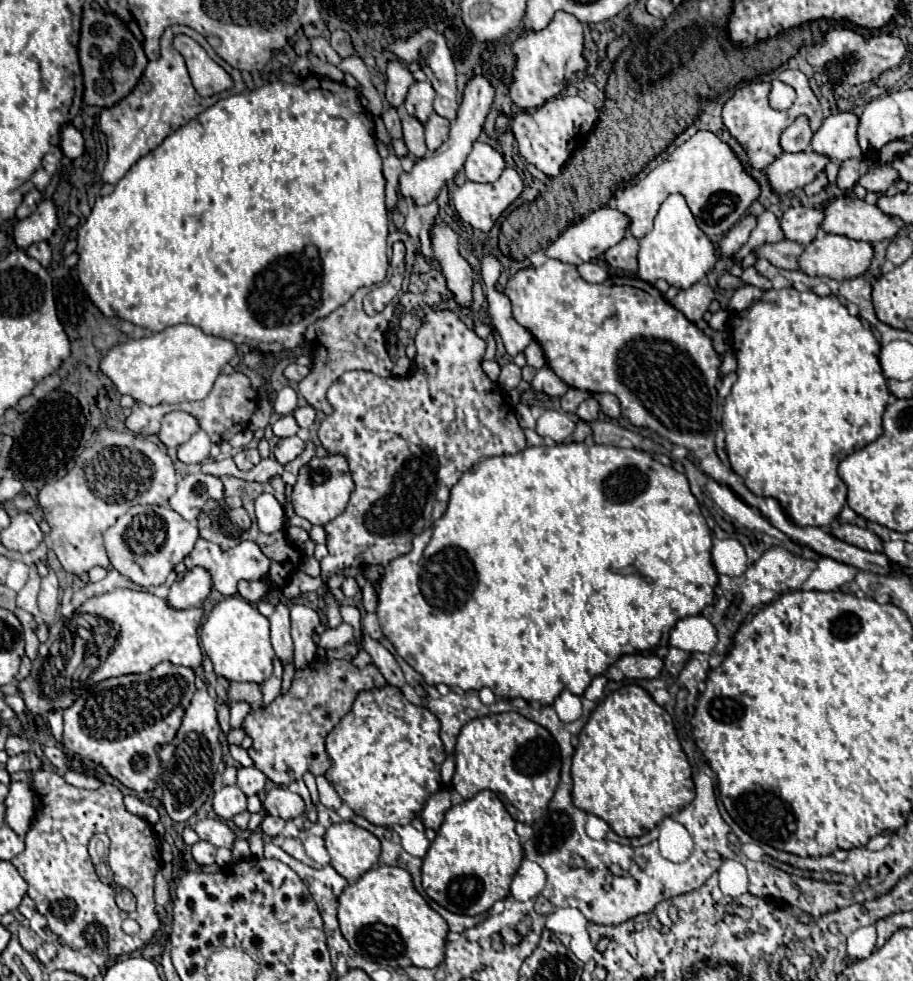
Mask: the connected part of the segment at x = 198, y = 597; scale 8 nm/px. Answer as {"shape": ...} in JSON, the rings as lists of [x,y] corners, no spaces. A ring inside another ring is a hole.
{"shape":[[[188,569],[168,591],[168,605],[172,609],[190,609],[200,607],[212,589],[212,579],[206,569]]]}

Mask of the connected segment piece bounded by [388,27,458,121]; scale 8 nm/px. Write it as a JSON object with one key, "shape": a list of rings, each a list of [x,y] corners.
{"shape":[[[422,27],[416,33],[412,33],[406,39],[396,39],[388,45],[388,51],[392,55],[396,55],[396,59],[404,61],[404,63],[418,63],[420,69],[426,73],[428,81],[432,83],[434,91],[436,91],[436,99],[434,99],[434,111],[442,117],[446,117],[448,121],[456,119],[456,109],[458,109],[458,89],[456,89],[456,67],[454,67],[454,59],[452,53],[446,45],[446,37],[442,33],[438,33],[436,29],[430,27]]]}

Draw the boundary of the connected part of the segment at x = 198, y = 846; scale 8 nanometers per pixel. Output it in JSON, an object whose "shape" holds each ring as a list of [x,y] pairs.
{"shape":[[[198,841],[192,845],[192,855],[196,859],[196,863],[200,865],[212,865],[214,863],[214,855],[216,855],[216,847],[208,841]]]}

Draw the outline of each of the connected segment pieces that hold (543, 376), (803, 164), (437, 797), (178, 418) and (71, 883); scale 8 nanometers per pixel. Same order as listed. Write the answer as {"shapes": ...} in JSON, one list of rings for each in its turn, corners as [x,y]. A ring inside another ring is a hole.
{"shapes":[[[[544,365],[544,367],[536,373],[536,377],[532,379],[532,387],[534,387],[536,391],[548,393],[550,397],[562,397],[562,395],[568,391],[568,385],[564,385],[564,381],[560,381],[560,379],[556,377],[556,373],[552,373],[552,369],[546,367],[546,365]]],[[[782,153],[782,157],[770,163],[764,171],[770,189],[778,195],[786,195],[814,181],[816,173],[822,171],[826,163],[828,157],[820,157],[818,153]]],[[[440,789],[438,793],[434,793],[426,801],[426,805],[424,805],[422,813],[420,813],[420,821],[424,823],[424,827],[438,831],[440,825],[442,825],[442,821],[444,821],[446,811],[450,809],[450,805],[452,803],[450,803],[450,791],[448,789]]],[[[174,411],[174,413],[164,415],[162,427],[158,431],[158,439],[166,447],[178,447],[178,445],[186,443],[196,431],[198,431],[198,425],[192,415],[182,413],[182,411]]],[[[40,769],[32,775],[32,785],[42,795],[40,811],[36,815],[36,821],[32,823],[32,829],[24,837],[26,849],[12,859],[12,865],[18,869],[18,873],[28,883],[28,895],[34,899],[36,909],[42,915],[46,915],[50,931],[54,931],[66,945],[78,951],[88,951],[88,953],[102,953],[102,955],[118,957],[118,955],[142,949],[160,927],[160,919],[154,911],[154,875],[160,869],[160,851],[158,851],[158,839],[154,837],[150,823],[132,815],[126,809],[122,791],[112,783],[104,783],[102,787],[88,791],[88,789],[78,789],[78,787],[68,785],[58,773]],[[94,833],[106,833],[110,837],[108,865],[114,873],[114,881],[120,883],[122,887],[128,887],[134,893],[138,901],[138,907],[134,913],[124,913],[114,903],[114,891],[108,885],[100,883],[96,875],[96,867],[88,855],[88,839]],[[128,917],[138,921],[140,925],[140,931],[136,935],[128,935],[122,931],[122,921]]]]}

